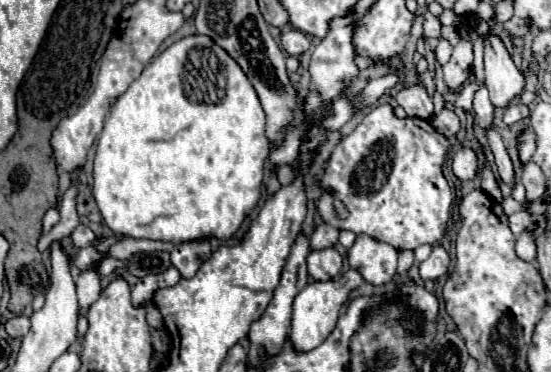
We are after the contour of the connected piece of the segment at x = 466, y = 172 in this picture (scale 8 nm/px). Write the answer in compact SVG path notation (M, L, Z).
M461 148L453 156L453 174L459 180L471 180L477 174L477 154L473 148Z

